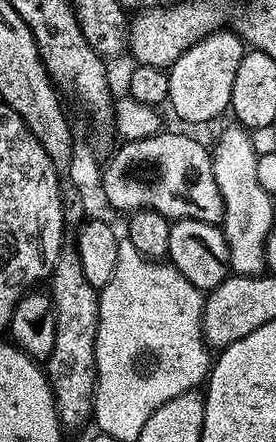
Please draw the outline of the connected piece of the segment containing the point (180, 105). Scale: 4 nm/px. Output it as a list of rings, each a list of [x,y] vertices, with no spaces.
[[[211,32],[207,38],[201,38],[192,48],[188,48],[168,67],[170,83],[168,84],[168,106],[174,109],[178,118],[186,122],[210,122],[222,113],[230,110],[232,100],[232,83],[236,80],[236,68],[240,68],[240,60],[244,53],[244,43],[237,33],[228,34]]]

